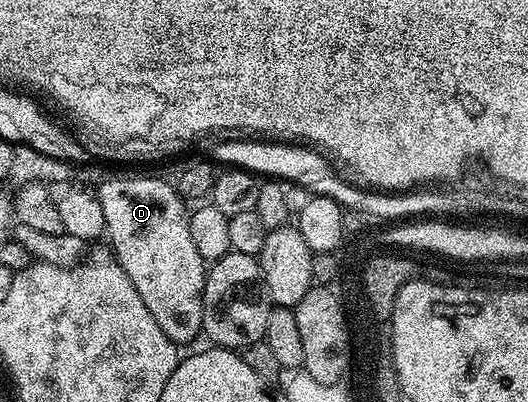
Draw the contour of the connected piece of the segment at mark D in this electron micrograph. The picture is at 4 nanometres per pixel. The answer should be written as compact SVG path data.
M138 175L135 179L110 179L96 187L96 194L103 206L104 235L110 238L112 254L124 273L128 273L128 281L136 285L140 301L148 305L148 313L156 317L156 325L179 345L201 336L202 290L208 267L196 253L188 207L175 184Z

